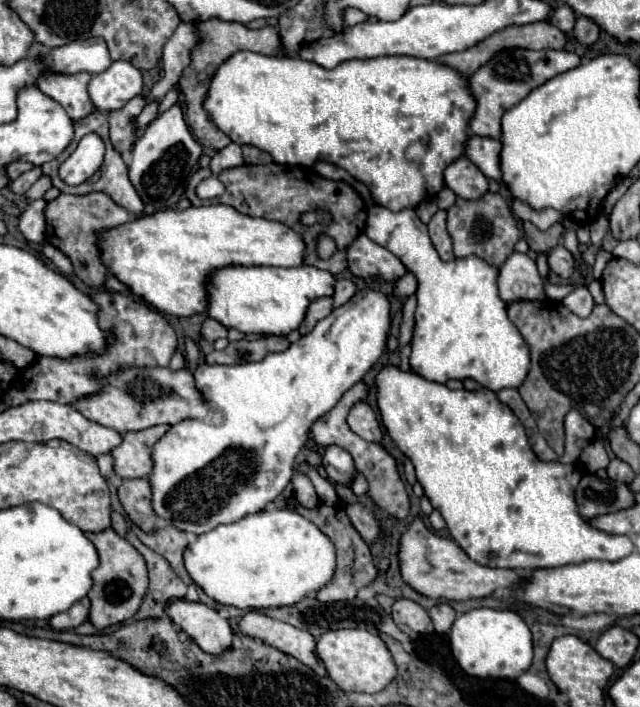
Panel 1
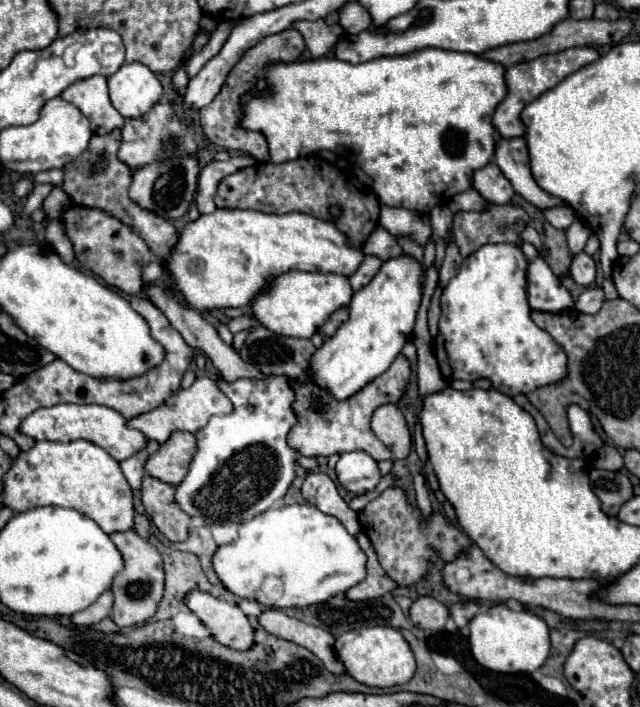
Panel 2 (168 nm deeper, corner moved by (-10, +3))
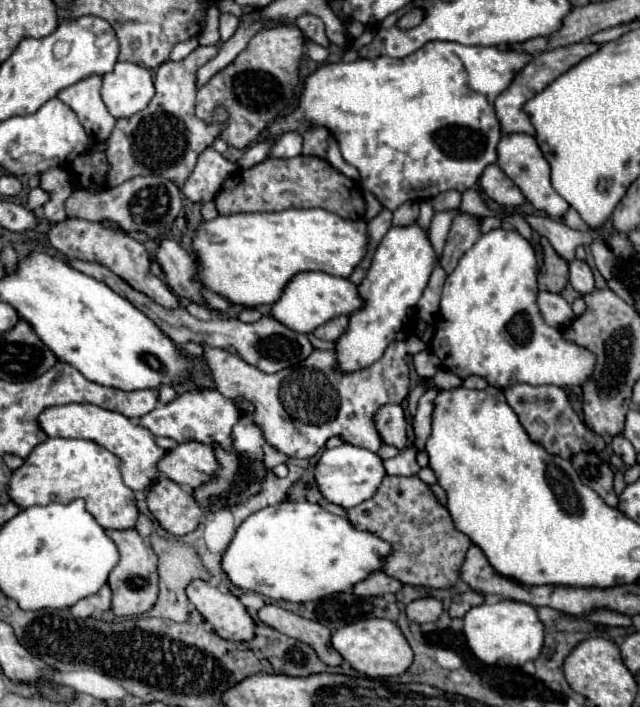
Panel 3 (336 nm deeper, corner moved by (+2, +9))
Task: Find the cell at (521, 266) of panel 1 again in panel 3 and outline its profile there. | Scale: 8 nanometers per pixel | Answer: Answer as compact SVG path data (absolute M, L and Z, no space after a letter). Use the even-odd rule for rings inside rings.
M540 290L536 302L538 302L542 318L554 328L564 328L564 324L570 324L572 318L574 318L574 312L572 312L570 304L560 294Z

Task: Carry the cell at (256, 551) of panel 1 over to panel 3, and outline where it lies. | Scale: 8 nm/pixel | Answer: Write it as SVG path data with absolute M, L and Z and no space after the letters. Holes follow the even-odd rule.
M284 500L276 506L268 506L250 514L238 526L230 546L222 554L222 570L226 572L228 580L242 590L252 590L274 600L308 602L352 588L356 582L364 580L370 572L380 570L388 554L390 554L388 542L380 540L370 532L356 530L348 520L330 514L320 504Z

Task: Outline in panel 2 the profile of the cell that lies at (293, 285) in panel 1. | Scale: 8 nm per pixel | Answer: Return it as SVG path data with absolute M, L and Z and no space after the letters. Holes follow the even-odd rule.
M292 270L272 278L270 286L260 296L256 296L250 308L254 316L260 320L260 324L276 334L312 338L318 332L318 328L326 324L336 310L346 308L350 304L352 294L354 294L352 286L348 278L342 274Z

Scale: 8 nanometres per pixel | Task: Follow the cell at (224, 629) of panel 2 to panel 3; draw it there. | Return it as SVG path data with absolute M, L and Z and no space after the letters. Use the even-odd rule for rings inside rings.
M194 580L188 586L186 596L194 604L194 608L202 614L202 618L212 626L212 630L216 634L220 634L220 638L234 640L234 642L246 642L246 640L254 638L254 620L248 616L246 608L242 606L242 602L236 596L222 594L220 590L208 586L204 580Z

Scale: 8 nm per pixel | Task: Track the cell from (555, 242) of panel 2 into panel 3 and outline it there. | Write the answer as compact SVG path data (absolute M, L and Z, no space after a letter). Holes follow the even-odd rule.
M540 238L542 246L542 270L538 272L538 284L548 292L562 292L568 282L568 262L560 258L546 238Z

